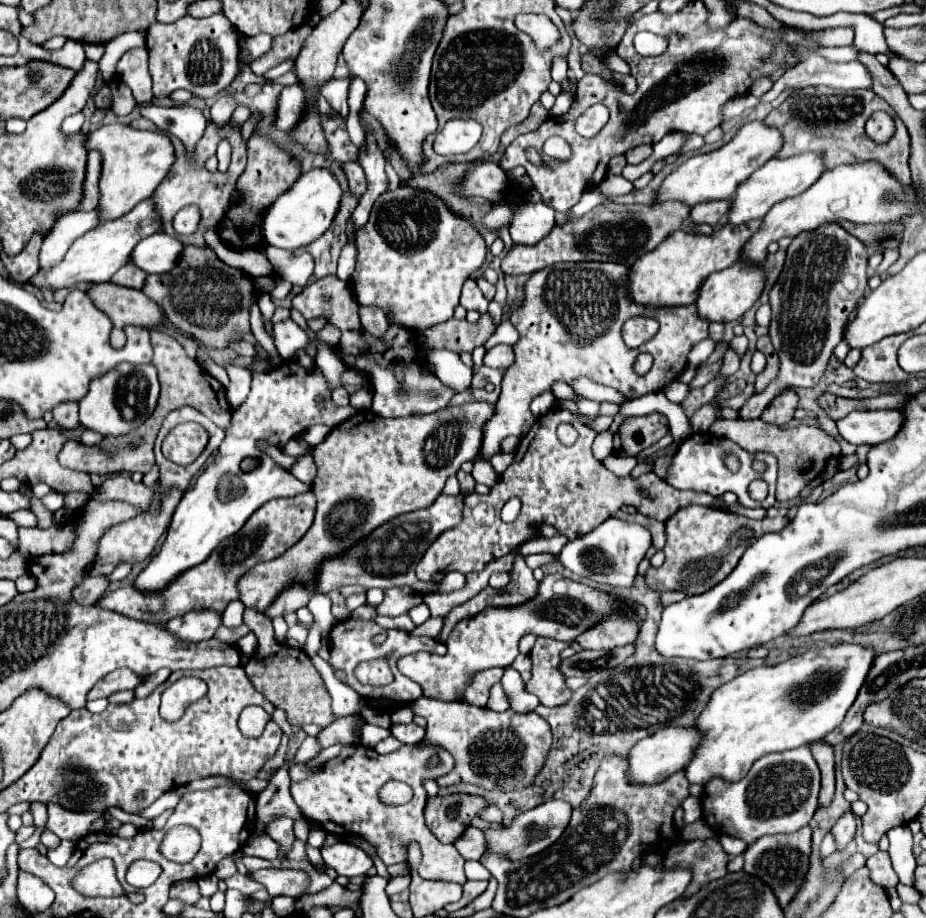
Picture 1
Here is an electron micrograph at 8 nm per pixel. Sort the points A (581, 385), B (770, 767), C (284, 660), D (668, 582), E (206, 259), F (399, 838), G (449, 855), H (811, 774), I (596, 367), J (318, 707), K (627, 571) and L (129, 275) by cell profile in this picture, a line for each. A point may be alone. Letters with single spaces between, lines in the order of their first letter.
A
B H
C J
D
E
F G
I
K
L

